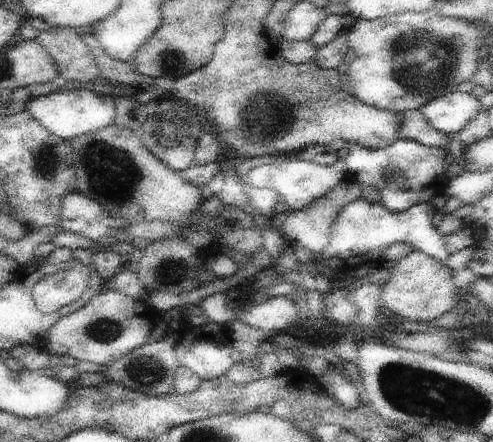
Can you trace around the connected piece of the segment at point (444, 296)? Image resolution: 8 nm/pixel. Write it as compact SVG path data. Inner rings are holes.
M413 251L403 257L398 263L391 263L394 268L392 276L379 291L381 305L392 312L420 322L430 322L440 318L460 300L459 288L452 282L454 271L422 251Z

